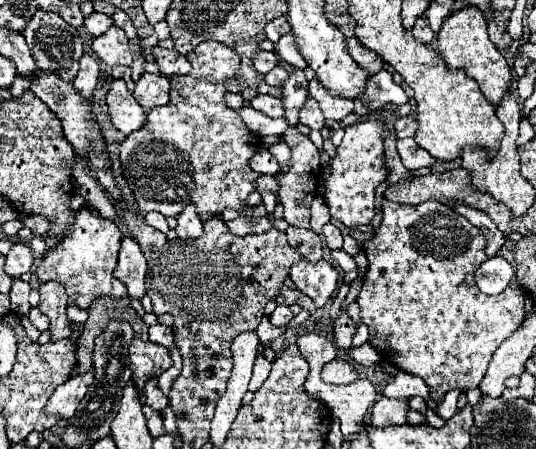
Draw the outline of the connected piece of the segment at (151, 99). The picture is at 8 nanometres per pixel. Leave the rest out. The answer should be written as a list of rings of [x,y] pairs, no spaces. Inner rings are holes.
[[[142,73],[134,87],[134,99],[144,109],[154,109],[168,103],[168,89],[170,89],[170,83],[166,77]]]

